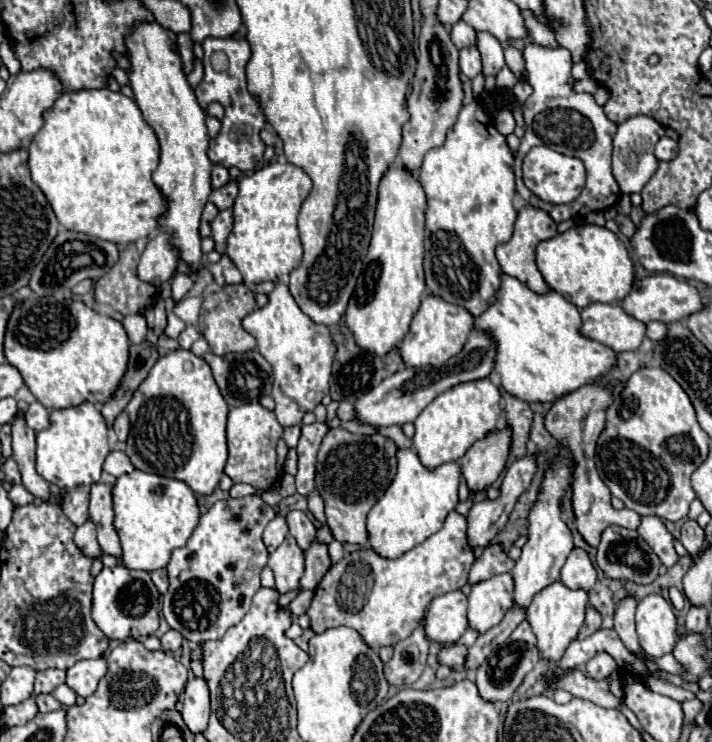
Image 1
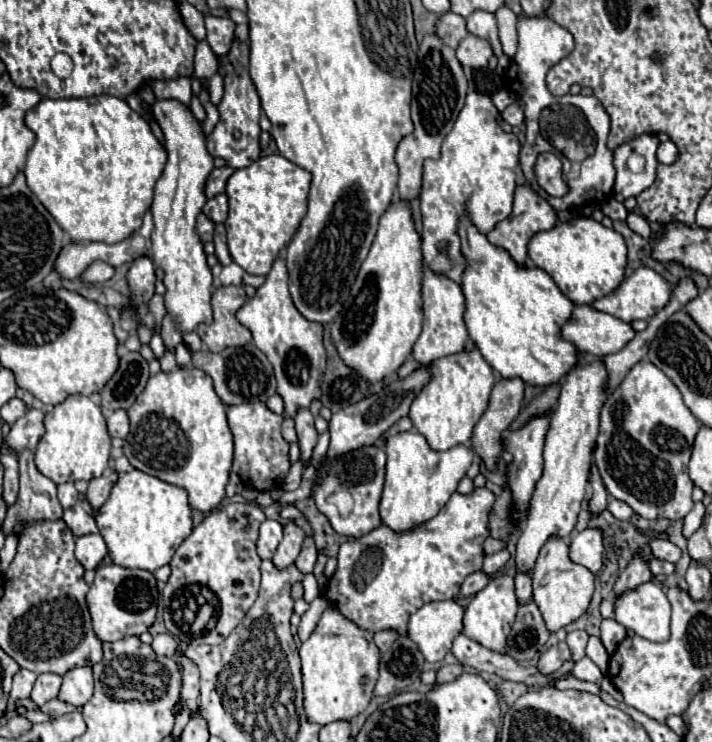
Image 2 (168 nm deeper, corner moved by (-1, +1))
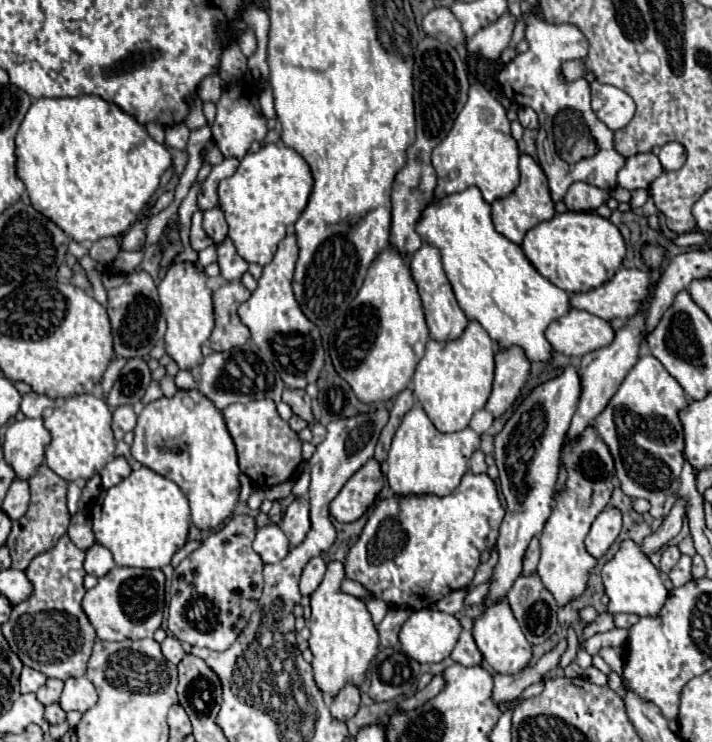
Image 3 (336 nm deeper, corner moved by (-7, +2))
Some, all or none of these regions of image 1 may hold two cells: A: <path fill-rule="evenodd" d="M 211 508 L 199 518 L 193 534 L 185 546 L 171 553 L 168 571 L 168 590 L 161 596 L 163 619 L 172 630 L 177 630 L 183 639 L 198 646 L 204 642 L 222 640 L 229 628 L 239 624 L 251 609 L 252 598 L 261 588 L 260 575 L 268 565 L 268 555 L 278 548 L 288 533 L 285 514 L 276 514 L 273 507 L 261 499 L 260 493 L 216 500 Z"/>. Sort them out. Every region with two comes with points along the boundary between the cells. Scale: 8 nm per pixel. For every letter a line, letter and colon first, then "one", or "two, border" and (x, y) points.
A: two, border (277, 514), (264, 526), (261, 535), (268, 554)

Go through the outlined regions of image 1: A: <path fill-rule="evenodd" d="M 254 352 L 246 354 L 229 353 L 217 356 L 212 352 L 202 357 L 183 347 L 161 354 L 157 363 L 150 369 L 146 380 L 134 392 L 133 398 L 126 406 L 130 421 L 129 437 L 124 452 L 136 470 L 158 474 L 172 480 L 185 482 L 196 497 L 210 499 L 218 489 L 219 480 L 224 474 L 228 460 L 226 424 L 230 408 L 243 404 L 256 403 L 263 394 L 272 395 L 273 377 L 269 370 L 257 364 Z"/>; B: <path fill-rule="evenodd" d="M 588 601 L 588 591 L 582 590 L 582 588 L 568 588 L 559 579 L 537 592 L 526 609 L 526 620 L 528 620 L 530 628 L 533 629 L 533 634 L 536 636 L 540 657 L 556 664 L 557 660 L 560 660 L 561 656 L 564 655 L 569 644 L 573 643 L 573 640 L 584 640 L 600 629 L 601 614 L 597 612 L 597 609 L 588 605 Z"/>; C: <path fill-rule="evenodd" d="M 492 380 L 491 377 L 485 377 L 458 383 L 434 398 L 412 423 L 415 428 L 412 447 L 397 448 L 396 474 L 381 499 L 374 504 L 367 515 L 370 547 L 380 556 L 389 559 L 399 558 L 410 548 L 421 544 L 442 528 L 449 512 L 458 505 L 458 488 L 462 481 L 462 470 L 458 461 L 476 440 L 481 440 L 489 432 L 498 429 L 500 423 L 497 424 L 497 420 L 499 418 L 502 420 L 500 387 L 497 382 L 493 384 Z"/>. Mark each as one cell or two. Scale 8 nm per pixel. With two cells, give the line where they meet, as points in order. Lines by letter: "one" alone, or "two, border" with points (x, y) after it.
A: two, border (202, 356), (202, 359), (209, 366), (217, 389), (230, 407)
B: two, border (587, 604), (582, 625), (576, 633), (577, 638)
C: two, border (412, 446), (418, 458), (429, 468), (448, 461), (457, 462)

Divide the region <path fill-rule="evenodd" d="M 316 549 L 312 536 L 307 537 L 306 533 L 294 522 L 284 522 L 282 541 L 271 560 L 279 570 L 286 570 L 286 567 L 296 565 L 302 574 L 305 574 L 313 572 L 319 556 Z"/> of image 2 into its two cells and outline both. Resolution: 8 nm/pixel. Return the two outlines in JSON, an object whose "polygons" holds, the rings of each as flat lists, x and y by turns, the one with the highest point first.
{"polygons":[[[284,522,282,541,271,559,277,569,286,570,286,567,293,566,306,537,306,533,294,522]],[[308,535,308,537,304,538,301,551,296,562,293,564,298,567,302,574,313,572,313,567,316,564,317,557,319,556,319,552,316,549,317,547,312,536]]]}

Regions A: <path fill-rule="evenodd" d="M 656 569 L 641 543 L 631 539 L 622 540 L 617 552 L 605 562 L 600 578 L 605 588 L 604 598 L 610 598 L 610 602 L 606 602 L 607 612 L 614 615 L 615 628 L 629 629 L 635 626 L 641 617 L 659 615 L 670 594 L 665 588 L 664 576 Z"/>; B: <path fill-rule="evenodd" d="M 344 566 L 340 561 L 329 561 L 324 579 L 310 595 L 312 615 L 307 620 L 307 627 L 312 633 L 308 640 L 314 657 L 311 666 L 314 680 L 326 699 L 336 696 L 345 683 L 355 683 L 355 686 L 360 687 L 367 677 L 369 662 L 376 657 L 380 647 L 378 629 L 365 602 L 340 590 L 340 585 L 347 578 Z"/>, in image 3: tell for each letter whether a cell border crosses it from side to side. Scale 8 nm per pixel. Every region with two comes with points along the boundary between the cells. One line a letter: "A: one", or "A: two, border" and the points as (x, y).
A: two, border (614, 615), (621, 612), (630, 612), (641, 616)
B: one

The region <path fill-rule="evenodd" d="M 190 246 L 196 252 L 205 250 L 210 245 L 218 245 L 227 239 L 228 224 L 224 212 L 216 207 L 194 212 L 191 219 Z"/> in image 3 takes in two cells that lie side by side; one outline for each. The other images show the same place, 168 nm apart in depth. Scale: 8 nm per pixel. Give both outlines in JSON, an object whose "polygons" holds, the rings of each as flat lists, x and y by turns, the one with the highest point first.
{"polygons":[[[217,205,203,212,202,226,207,236,213,240,213,245,221,244,227,239,228,224,224,218,224,212]],[[201,210,194,212,194,216,191,219,191,230,190,230,190,246,196,252,200,252,213,245,213,240,207,236,203,224,203,213]]]}

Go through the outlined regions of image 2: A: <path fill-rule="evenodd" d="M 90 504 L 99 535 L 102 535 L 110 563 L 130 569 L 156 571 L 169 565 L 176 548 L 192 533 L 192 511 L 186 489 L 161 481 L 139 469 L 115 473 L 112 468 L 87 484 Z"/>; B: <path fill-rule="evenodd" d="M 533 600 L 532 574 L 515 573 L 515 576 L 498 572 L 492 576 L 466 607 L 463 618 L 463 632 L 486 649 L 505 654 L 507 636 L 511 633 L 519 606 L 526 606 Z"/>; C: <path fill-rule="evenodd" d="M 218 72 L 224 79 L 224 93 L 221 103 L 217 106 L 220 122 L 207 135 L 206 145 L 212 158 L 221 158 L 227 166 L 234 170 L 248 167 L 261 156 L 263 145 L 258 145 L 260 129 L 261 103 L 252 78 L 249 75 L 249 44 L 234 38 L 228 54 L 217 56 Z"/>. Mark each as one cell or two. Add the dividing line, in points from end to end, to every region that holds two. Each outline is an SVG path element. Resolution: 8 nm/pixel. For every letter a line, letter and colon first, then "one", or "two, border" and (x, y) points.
A: two, border (119, 474), (111, 487), (109, 497), (95, 516)
B: two, border (515, 576), (514, 595), (519, 605)
C: one

